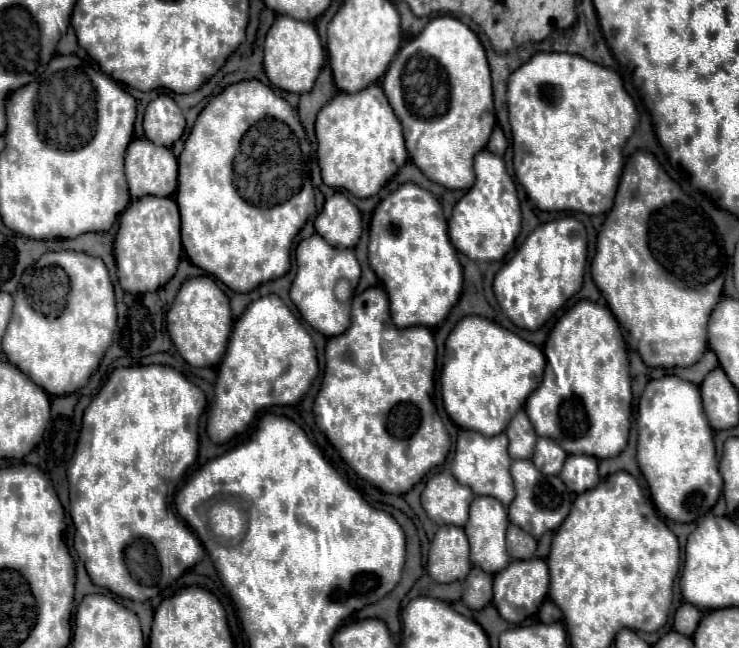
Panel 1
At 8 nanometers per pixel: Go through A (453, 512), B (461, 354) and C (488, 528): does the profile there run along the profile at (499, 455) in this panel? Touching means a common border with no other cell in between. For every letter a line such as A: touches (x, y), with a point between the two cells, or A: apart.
A: touches (461, 482)
B: touches (480, 432)
C: touches (493, 497)

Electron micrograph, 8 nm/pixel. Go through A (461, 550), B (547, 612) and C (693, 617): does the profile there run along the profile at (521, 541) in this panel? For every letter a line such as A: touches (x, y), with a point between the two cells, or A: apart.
A: apart
B: apart
C: apart

